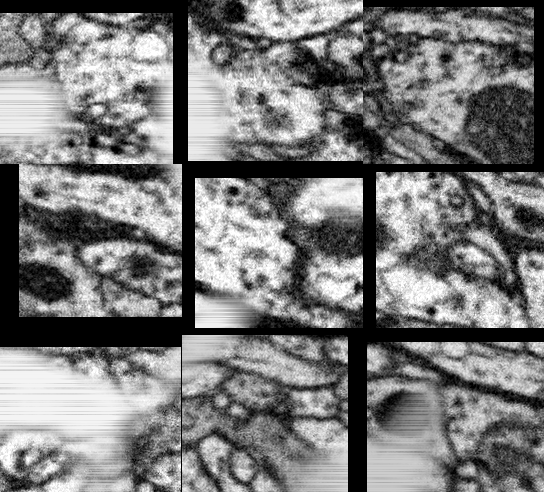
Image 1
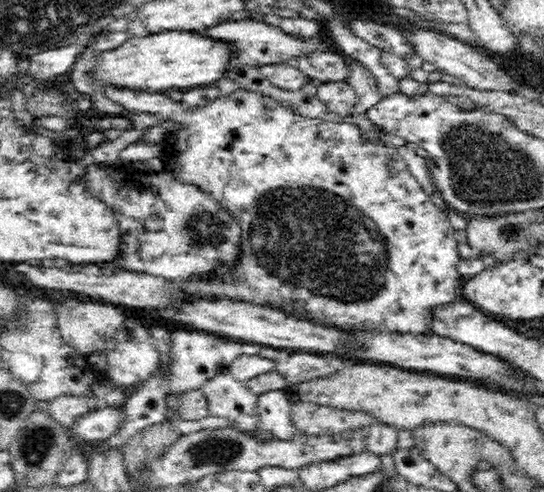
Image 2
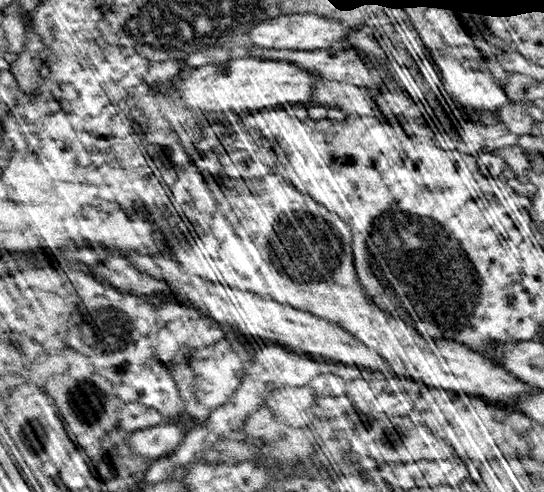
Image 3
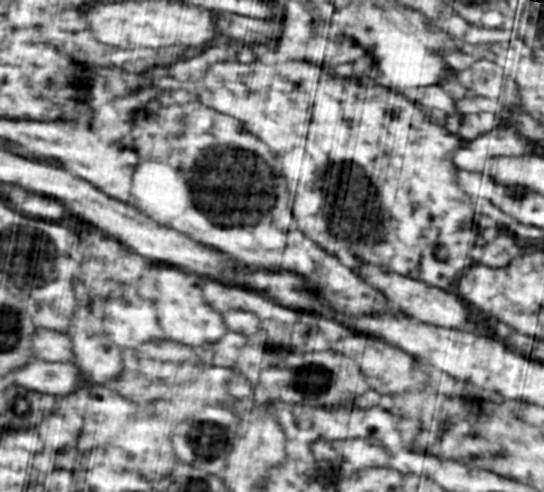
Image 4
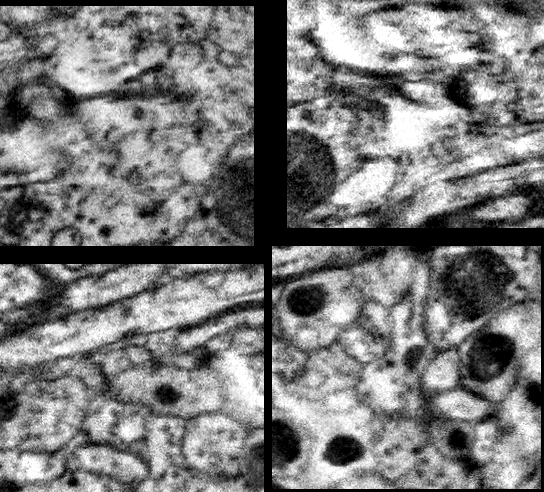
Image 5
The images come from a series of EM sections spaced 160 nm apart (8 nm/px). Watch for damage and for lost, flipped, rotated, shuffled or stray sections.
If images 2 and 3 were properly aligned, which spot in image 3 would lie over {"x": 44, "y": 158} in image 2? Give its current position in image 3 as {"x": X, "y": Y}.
{"x": 146, "y": 163}

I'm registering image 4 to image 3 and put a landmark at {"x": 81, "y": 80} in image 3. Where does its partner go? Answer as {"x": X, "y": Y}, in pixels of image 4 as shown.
{"x": 13, "y": 8}

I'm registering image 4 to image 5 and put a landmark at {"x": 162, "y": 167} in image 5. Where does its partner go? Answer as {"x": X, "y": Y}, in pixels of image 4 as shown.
{"x": 334, "y": 165}

